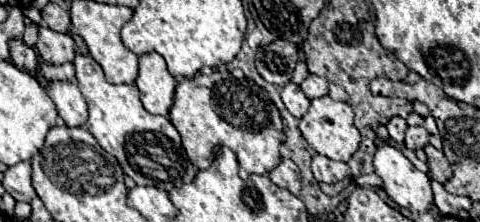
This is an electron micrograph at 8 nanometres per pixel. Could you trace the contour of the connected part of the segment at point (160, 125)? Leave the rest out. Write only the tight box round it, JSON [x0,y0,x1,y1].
[75,54,195,192]

